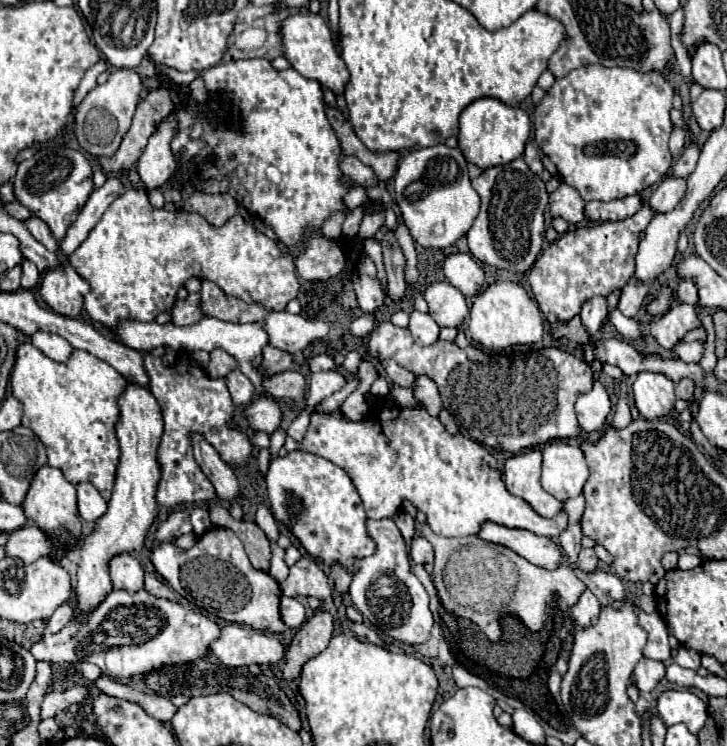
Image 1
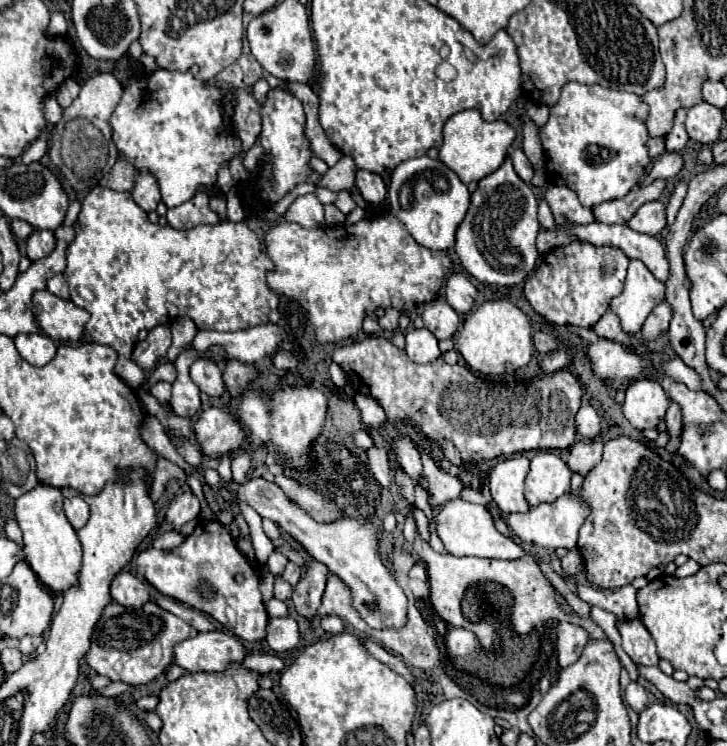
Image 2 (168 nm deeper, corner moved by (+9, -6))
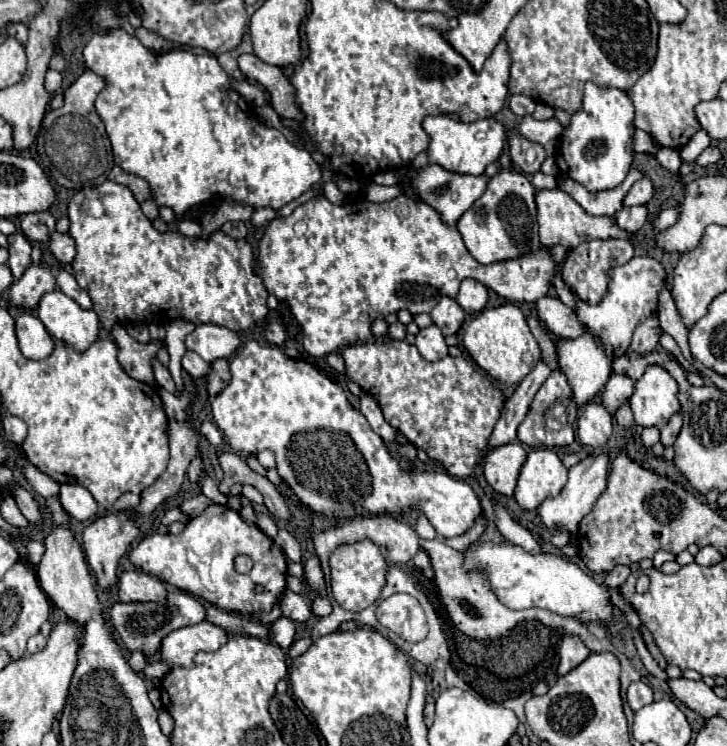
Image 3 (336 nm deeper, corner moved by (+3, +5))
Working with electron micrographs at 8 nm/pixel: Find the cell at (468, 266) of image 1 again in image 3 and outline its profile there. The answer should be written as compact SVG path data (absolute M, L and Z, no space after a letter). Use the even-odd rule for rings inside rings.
M463 279L459 295L457 295L457 303L469 313L481 311L485 307L485 303L487 303L487 289L485 289L485 285L475 281L475 279Z

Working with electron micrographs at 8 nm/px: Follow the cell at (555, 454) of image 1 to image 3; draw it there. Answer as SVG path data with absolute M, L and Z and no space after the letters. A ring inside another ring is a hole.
M533 449L527 455L515 489L515 501L521 509L533 511L543 499L555 497L567 483L567 467L559 455L549 449Z

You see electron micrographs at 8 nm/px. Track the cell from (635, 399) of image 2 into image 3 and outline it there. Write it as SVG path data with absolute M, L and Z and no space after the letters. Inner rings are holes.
M649 365L643 377L635 383L631 395L631 411L641 427L663 427L669 417L681 409L677 399L675 379L659 365Z

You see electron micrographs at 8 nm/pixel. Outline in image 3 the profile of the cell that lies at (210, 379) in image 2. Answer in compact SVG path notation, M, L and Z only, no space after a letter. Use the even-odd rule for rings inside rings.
M187 351L183 355L183 369L193 377L193 379L203 379L207 377L207 373L211 371L211 363L203 361L203 357L199 357L193 351Z

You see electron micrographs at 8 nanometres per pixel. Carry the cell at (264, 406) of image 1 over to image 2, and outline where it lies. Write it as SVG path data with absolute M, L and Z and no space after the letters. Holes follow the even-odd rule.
M205 408L193 424L195 440L205 456L221 456L239 448L245 440L241 424L221 408Z

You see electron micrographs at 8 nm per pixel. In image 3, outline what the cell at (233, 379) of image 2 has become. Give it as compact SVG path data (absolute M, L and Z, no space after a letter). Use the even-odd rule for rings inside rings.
M219 359L211 363L211 373L209 373L209 383L207 383L207 391L211 395L221 393L229 383L231 383L231 371L229 371L229 361L227 359Z

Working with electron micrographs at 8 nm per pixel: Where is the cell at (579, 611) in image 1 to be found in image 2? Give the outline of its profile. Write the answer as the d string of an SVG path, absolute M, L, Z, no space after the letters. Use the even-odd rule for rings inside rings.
M561 622L557 628L557 660L559 666L565 668L569 664L575 664L587 644L587 632L581 626Z

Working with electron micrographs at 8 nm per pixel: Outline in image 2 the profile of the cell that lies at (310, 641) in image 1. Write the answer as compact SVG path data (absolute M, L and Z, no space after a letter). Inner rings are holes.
M311 558L309 564L305 566L305 570L307 572L303 572L301 580L297 582L291 600L295 604L295 610L301 616L313 616L317 612L317 608L321 606L321 596L325 590L325 580L327 580L329 568L325 568L325 564Z

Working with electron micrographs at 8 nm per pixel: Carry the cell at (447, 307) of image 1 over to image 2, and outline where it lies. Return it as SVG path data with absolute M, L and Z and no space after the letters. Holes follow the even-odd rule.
M443 298L425 304L421 318L423 318L423 322L425 322L425 328L427 328L429 332L433 332L433 336L435 336L437 340L453 338L453 334L455 334L455 330L457 330L457 326L459 326L459 316L457 316L457 312L455 312Z

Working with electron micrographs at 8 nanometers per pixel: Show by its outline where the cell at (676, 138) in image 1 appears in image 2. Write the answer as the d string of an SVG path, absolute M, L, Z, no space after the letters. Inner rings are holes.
M651 138L647 144L649 144L651 160L657 160L657 156L665 154L665 138Z

